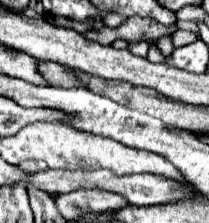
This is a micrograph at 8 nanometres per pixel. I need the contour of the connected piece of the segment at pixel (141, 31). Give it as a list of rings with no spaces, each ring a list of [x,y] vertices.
[[[131,16],[119,28],[105,28],[103,32],[85,32],[85,38],[91,38],[101,44],[113,44],[113,40],[117,38],[127,40],[129,44],[139,44],[143,40],[155,40],[155,38],[173,34],[176,30],[176,27],[157,24],[153,18]]]

